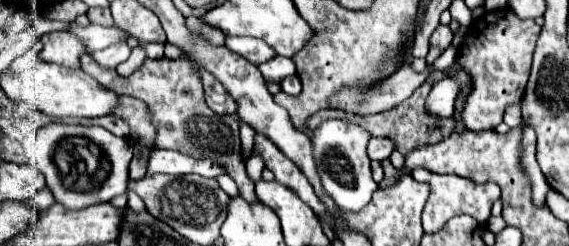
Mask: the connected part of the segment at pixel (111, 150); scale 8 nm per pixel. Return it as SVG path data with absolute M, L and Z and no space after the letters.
M51 123L29 135L23 143L23 149L27 163L45 175L47 187L51 187L55 201L71 211L111 201L113 197L127 191L133 145L131 141L115 137L103 127Z

